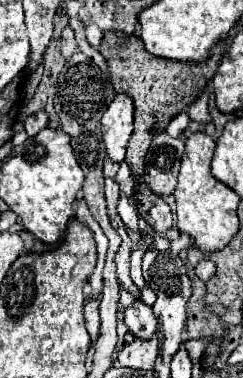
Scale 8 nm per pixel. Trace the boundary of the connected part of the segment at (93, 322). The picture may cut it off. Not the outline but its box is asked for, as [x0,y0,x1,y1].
[85,300,99,344]

